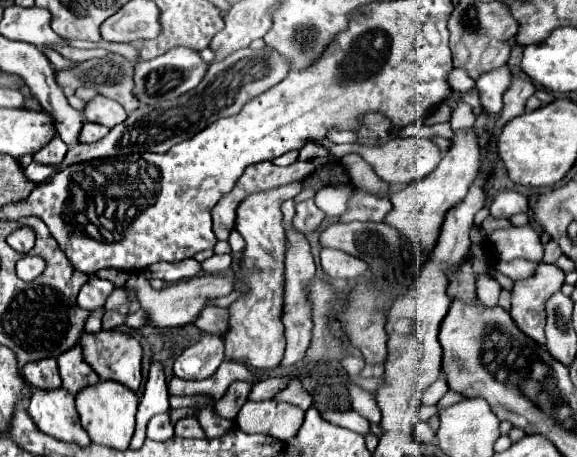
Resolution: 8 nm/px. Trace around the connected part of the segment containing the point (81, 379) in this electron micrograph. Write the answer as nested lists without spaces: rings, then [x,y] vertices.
[[[80,345],[68,349],[58,357],[58,367],[60,367],[60,377],[62,377],[62,387],[68,389],[72,395],[80,393],[80,389],[88,385],[96,385],[100,377],[94,373],[94,369],[84,361]]]

